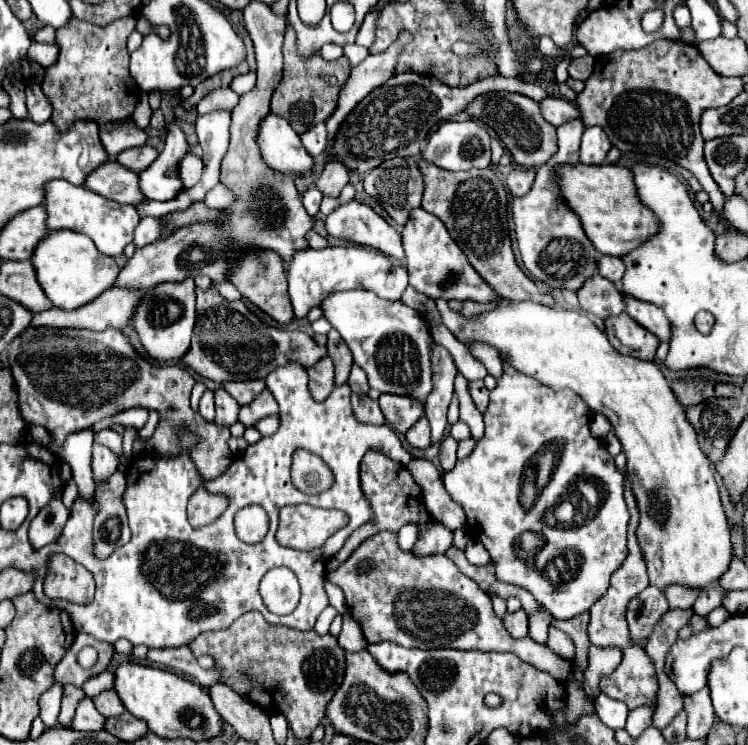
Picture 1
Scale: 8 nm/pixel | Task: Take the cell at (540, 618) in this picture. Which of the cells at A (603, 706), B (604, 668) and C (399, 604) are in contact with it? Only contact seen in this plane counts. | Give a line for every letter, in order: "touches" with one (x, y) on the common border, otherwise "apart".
A: apart
B: apart
C: touches (535, 640)

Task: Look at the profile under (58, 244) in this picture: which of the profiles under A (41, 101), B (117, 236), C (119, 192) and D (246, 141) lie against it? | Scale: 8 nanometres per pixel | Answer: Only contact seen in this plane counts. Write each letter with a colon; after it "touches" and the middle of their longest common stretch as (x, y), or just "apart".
A: apart
B: touches (86, 236)
C: apart
D: touches (116, 278)

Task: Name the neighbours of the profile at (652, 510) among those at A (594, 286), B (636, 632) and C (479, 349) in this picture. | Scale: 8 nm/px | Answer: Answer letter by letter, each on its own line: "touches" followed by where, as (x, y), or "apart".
A: touches (587, 313)
B: touches (657, 588)
C: touches (486, 344)

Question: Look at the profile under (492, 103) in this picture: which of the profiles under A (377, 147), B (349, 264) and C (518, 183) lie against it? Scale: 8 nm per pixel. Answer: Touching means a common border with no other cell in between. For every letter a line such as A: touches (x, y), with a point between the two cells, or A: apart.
A: touches (504, 91)
B: apart
C: touches (524, 167)

